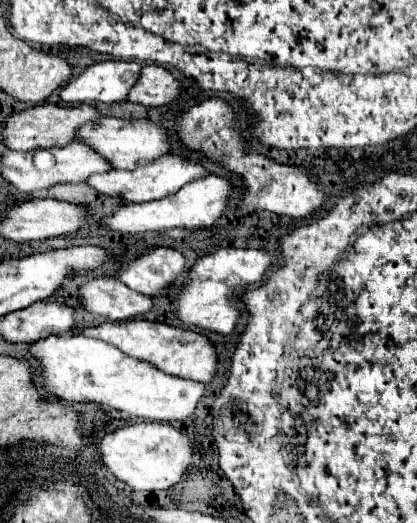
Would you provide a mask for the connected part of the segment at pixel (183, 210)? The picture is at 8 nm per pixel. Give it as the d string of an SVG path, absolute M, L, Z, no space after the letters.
M208 175L204 179L196 179L184 185L178 193L168 195L158 201L148 201L140 205L126 203L118 207L102 225L118 231L118 233L146 233L146 231L162 231L168 227L212 227L220 215L226 211L230 195L234 191L234 183L226 177Z

